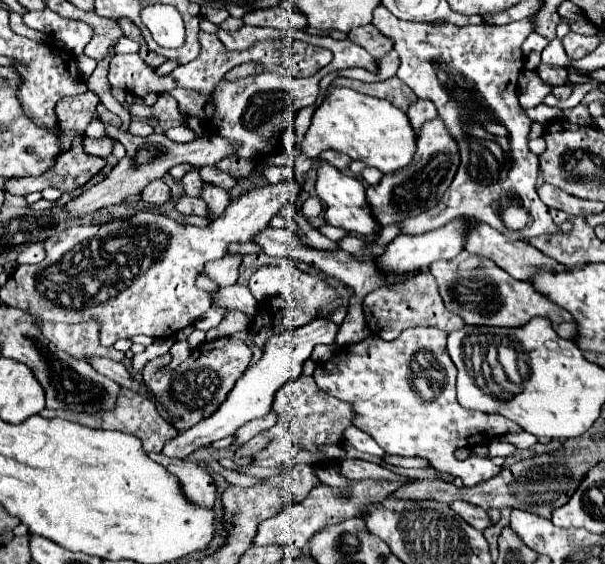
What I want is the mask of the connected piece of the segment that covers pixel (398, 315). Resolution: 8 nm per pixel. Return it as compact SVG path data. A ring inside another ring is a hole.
M429 271L417 273L411 281L407 281L407 289L399 289L399 293L379 293L379 289L371 291L365 301L363 301L363 311L365 311L365 323L369 331L381 339L395 339L399 337L401 331L409 327L437 327L441 331L457 331L465 323L459 315L451 313L439 295L439 287L435 277Z

